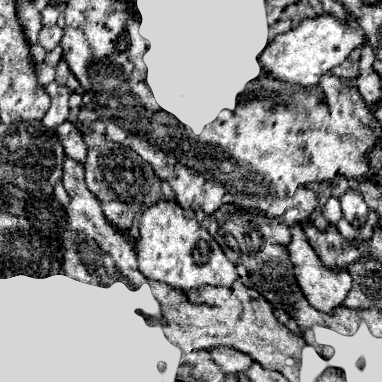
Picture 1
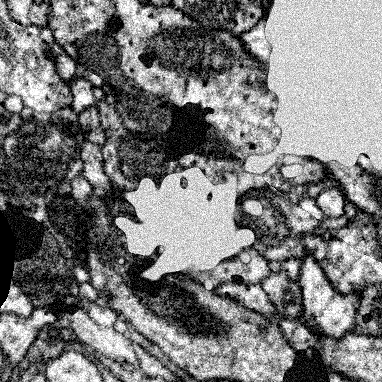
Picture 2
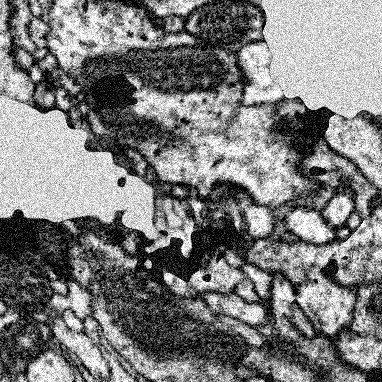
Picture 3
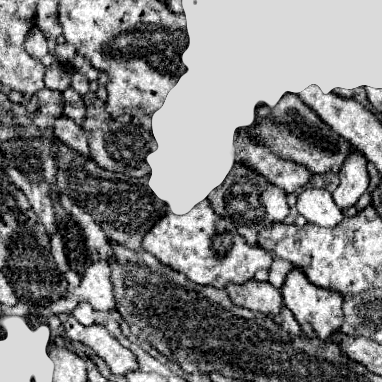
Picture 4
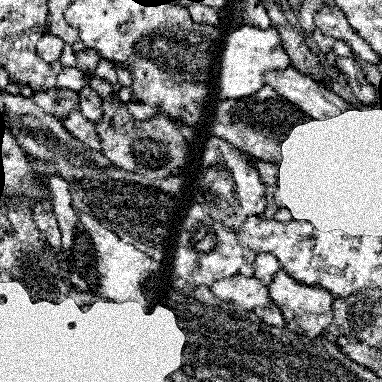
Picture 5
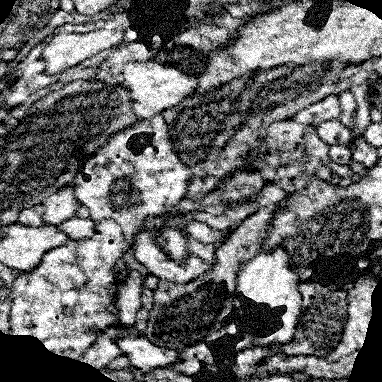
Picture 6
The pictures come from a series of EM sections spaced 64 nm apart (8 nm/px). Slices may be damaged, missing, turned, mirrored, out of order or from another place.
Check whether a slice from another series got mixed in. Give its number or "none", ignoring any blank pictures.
none

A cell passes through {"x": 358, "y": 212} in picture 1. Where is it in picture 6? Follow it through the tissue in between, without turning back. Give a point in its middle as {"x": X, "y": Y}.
{"x": 141, "y": 354}

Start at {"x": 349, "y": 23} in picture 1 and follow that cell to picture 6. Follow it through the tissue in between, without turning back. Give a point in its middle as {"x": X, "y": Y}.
{"x": 265, "y": 291}

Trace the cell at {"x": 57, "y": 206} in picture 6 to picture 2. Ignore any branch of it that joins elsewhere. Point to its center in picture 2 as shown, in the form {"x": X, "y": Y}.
{"x": 251, "y": 296}

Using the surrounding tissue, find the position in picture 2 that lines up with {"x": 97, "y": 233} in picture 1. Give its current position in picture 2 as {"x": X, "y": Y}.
{"x": 109, "y": 216}

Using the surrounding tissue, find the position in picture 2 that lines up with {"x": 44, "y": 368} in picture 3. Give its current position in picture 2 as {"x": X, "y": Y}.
{"x": 65, "y": 370}

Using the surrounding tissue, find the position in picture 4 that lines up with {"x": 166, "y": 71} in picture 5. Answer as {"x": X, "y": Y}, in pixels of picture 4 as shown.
{"x": 146, "y": 65}

